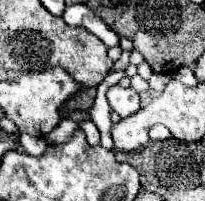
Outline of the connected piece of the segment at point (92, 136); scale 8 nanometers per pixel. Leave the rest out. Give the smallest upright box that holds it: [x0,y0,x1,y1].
[80,121,100,145]

